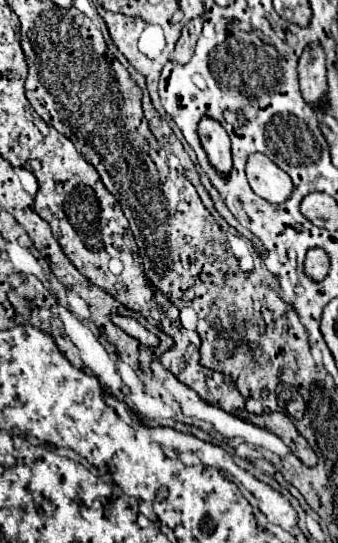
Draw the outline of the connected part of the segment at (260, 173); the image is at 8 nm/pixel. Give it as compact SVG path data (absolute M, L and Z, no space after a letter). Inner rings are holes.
M262 153L250 155L246 175L252 191L270 203L284 203L292 195L294 185L290 175Z

